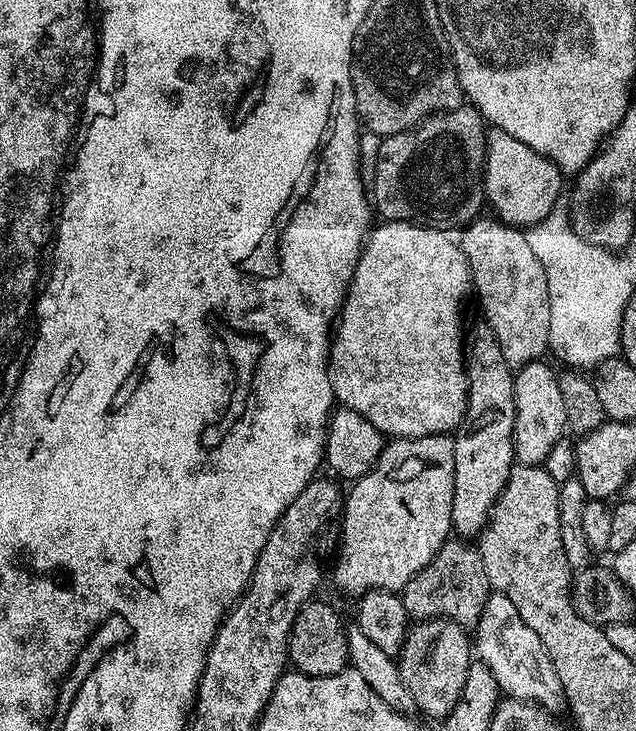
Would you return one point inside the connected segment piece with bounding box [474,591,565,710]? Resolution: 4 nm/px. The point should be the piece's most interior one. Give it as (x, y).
(516, 657)

